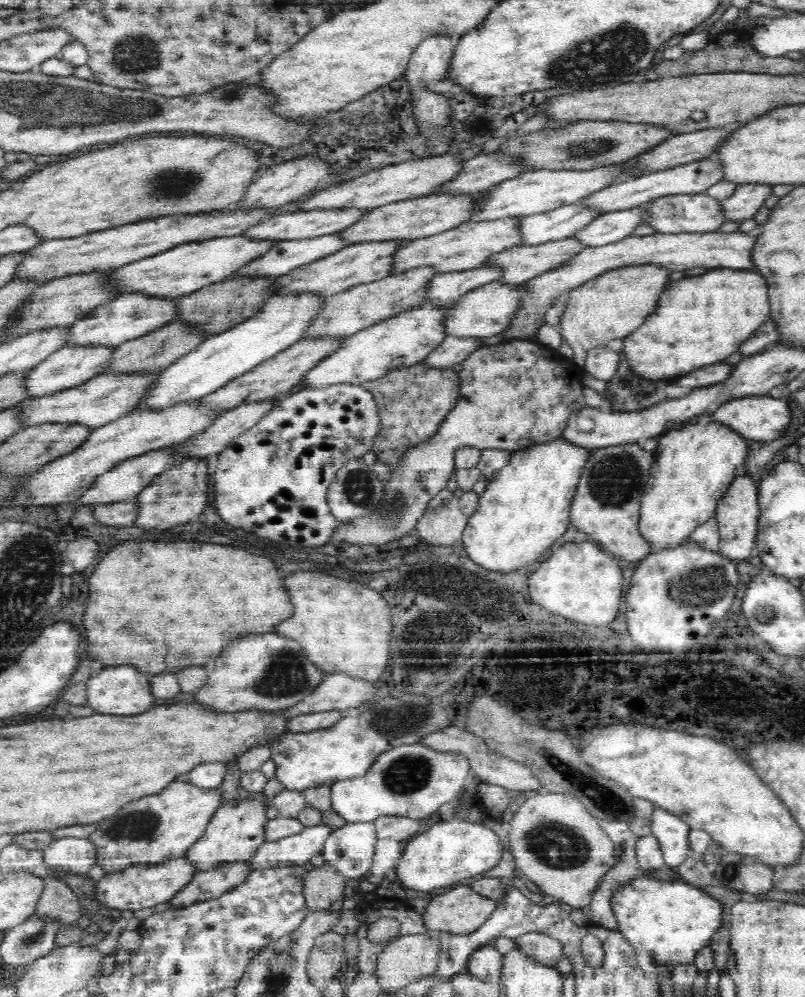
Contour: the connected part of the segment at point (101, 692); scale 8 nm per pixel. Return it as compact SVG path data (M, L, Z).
M108 666L100 674L92 676L86 684L88 692L88 706L94 708L96 712L102 714L116 714L116 716L126 716L126 714L142 714L150 710L156 702L154 694L150 692L150 680L146 674L132 666Z

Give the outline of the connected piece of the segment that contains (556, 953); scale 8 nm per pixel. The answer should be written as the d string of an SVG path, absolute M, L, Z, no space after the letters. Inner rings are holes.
M532 931L519 935L515 942L518 949L524 950L528 957L534 957L544 965L555 967L558 964L558 958L563 957L562 943L543 932Z

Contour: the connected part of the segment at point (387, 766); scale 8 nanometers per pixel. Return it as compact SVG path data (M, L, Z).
M422 743L388 750L372 764L368 773L331 786L331 808L347 823L374 822L384 815L424 818L459 797L472 773L462 753L433 750Z

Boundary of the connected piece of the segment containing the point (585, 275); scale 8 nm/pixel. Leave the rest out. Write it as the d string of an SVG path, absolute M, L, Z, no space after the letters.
M716 231L715 233L654 233L646 236L632 234L612 244L584 248L582 252L575 255L575 258L566 262L566 265L523 284L525 294L521 299L521 306L518 312L514 312L514 320L510 320L510 324L506 326L506 336L502 339L511 341L512 338L537 338L540 326L546 324L546 311L554 304L554 300L560 294L566 294L604 274L604 271L616 270L624 266L642 266L642 263L660 263L661 266L668 267L668 270L678 275L698 266L756 272L756 264L752 262L752 248L755 245L756 236L750 236L746 232Z

